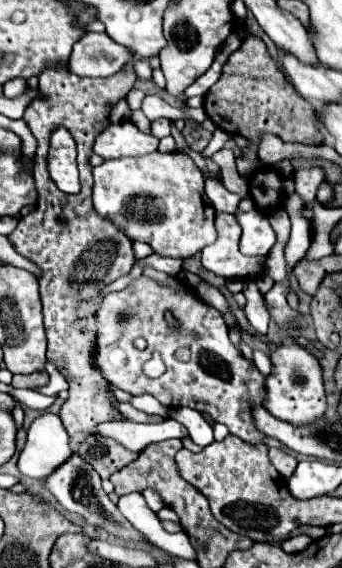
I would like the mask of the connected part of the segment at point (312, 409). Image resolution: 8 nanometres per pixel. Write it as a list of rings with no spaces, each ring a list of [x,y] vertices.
[[[283,342],[273,354],[273,372],[265,380],[267,396],[263,406],[279,420],[291,422],[295,426],[307,426],[325,414],[325,390],[321,378],[319,360],[309,354],[305,348],[297,346],[295,342]]]

